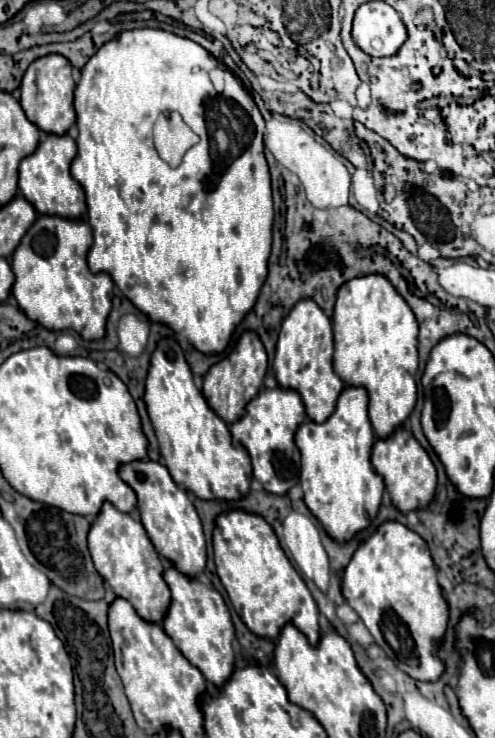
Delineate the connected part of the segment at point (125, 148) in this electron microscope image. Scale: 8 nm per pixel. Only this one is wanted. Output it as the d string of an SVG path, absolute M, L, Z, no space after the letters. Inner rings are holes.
M137 28L121 32L119 40L103 44L85 64L81 70L81 80L75 88L75 112L77 112L77 158L71 164L73 178L83 186L87 196L87 224L93 230L93 248L87 256L89 268L93 274L105 272L113 278L117 288L139 308L151 322L159 322L169 326L173 332L183 334L199 352L203 354L221 354L237 324L247 316L251 306L255 306L255 298L259 296L259 290L267 278L267 260L271 254L271 228L273 228L273 196L271 196L271 178L269 178L269 166L263 156L263 132L265 132L265 120L253 102L251 94L245 90L245 86L225 68L221 68L219 60L211 56L203 46L195 44L189 38L175 36L165 30L155 28ZM211 70L217 70L223 78L223 84L215 84ZM179 112L187 126L193 128L195 134L201 136L201 142L185 154L185 162L177 168L171 168L167 162L163 162L153 146L153 124L159 114L171 114ZM213 170L221 170L221 174L213 174Z

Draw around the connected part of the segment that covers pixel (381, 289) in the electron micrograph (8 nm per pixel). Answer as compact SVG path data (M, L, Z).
M371 274L353 278L337 292L333 314L333 368L347 386L363 386L371 400L371 424L377 438L401 426L417 402L417 320L391 282Z

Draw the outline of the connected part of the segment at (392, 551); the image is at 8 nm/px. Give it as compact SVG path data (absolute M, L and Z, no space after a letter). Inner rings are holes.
M385 522L369 536L353 554L343 574L343 596L347 604L359 614L373 640L395 662L395 666L417 682L437 682L445 672L445 664L439 658L439 646L447 634L449 604L443 596L443 588L437 580L435 562L429 554L425 540L399 522Z

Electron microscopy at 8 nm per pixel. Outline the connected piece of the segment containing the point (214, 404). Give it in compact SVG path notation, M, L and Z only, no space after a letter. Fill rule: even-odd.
M245 332L239 338L235 350L223 362L217 362L215 366L211 366L211 370L205 374L203 396L205 396L207 404L211 406L211 410L225 424L231 424L231 422L235 422L235 418L239 418L239 414L243 414L243 406L247 406L247 402L251 398L255 398L255 394L259 394L259 390L263 388L265 372L267 372L265 348L255 332Z

